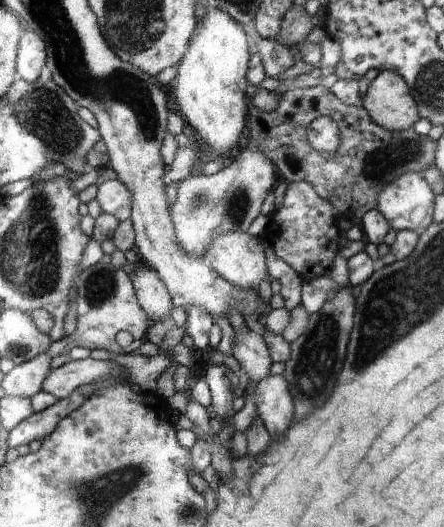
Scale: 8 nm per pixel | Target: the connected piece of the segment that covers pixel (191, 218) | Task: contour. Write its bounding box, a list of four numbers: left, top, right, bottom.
[170,140,273,255]

